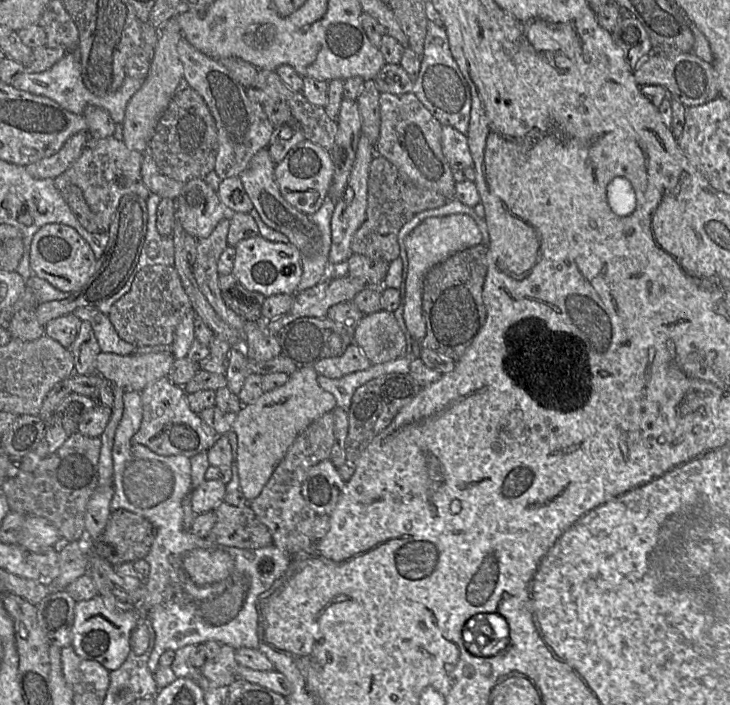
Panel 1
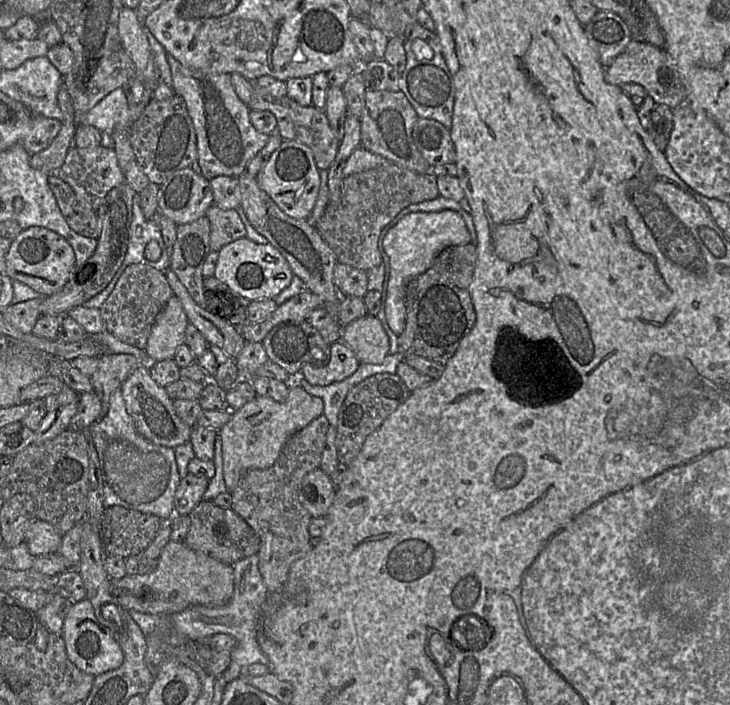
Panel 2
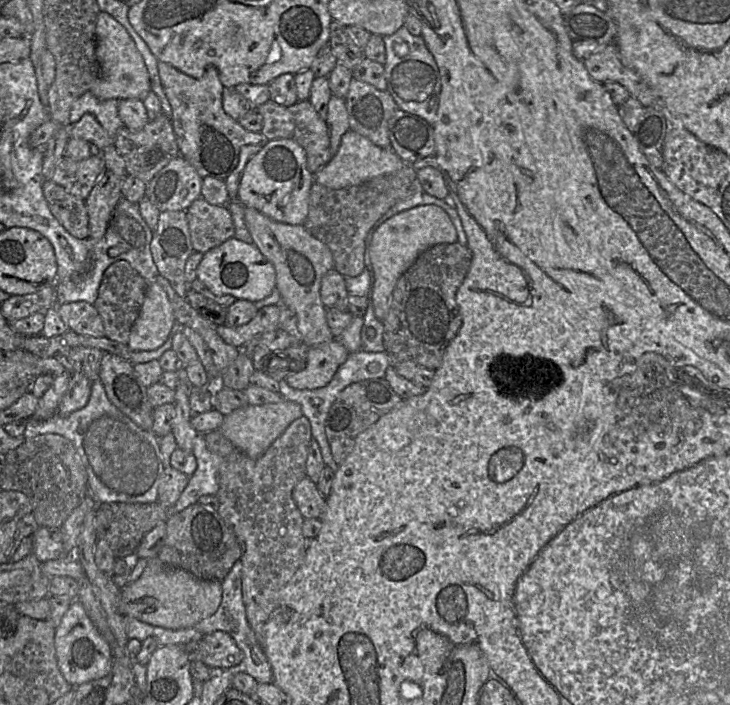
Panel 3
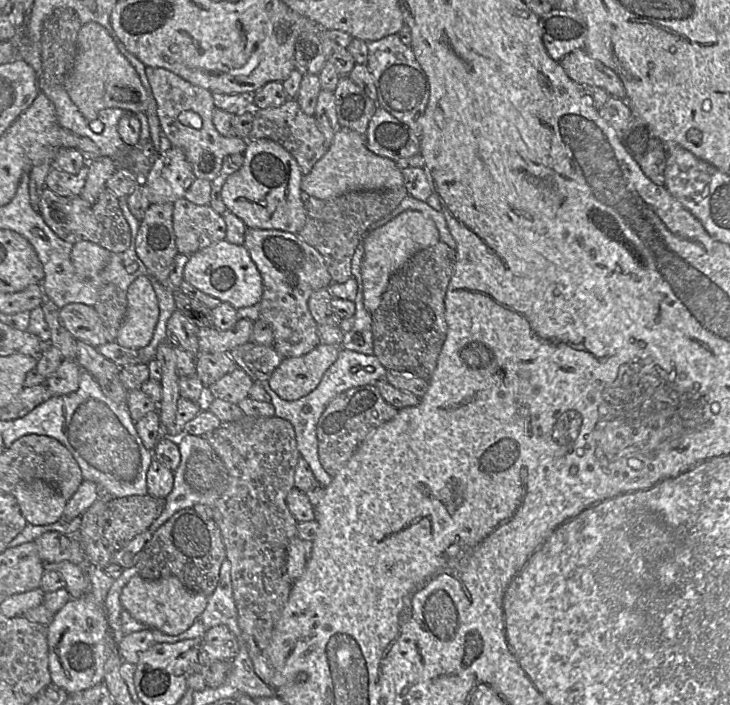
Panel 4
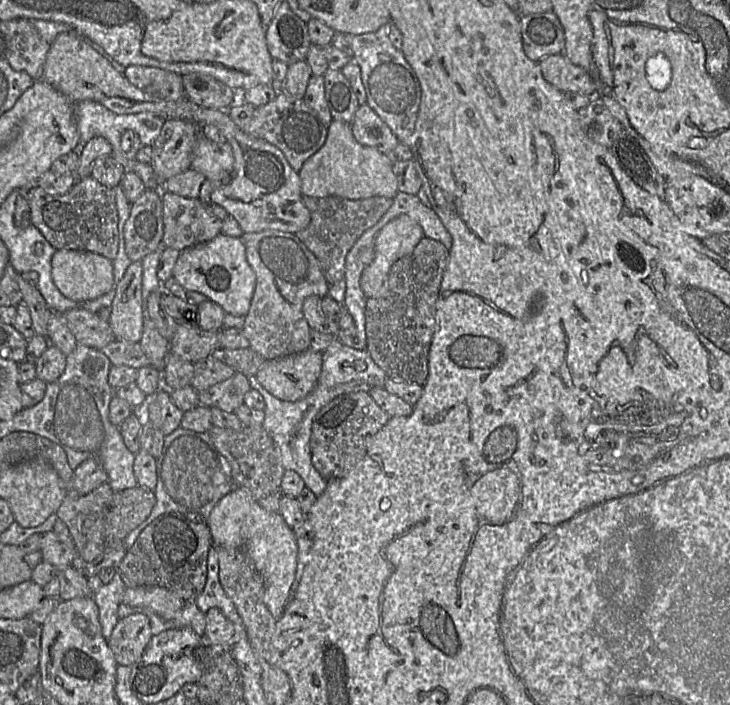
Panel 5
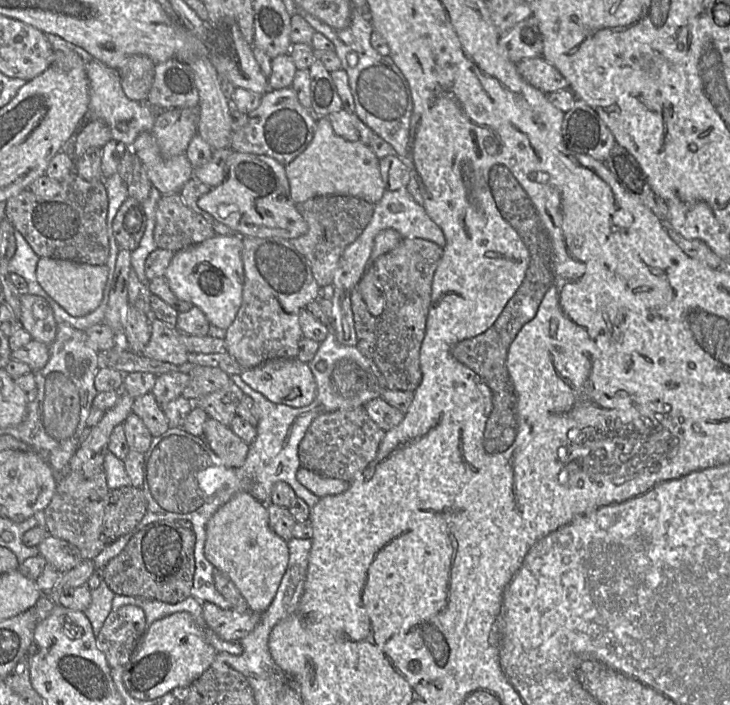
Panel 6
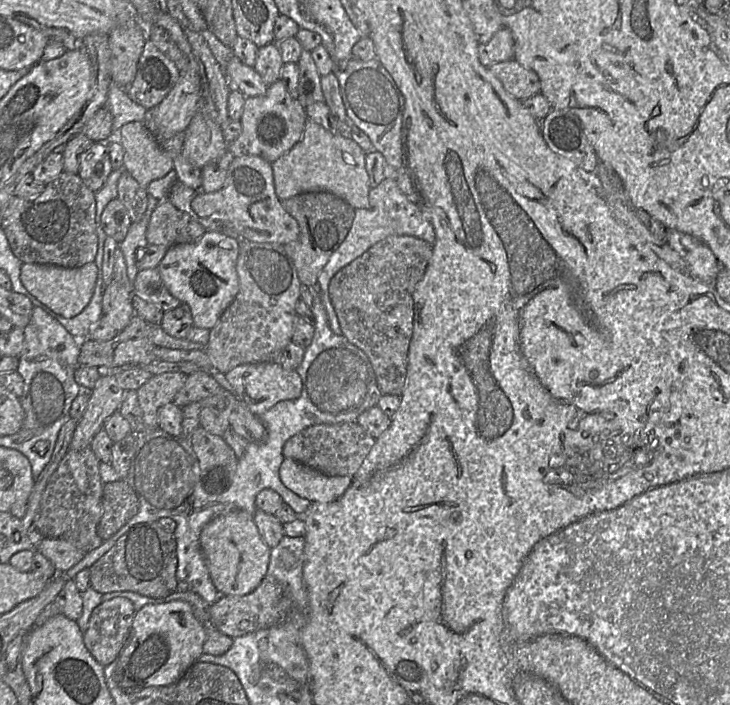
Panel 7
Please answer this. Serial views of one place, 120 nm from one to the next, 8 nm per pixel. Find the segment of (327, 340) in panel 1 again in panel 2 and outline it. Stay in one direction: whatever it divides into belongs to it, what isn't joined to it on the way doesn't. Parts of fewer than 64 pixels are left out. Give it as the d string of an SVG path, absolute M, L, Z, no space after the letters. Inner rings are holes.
M292 320L275 326L262 340L262 344L272 361L285 369L291 377L300 377L304 364L325 365L329 360L330 344L307 320Z

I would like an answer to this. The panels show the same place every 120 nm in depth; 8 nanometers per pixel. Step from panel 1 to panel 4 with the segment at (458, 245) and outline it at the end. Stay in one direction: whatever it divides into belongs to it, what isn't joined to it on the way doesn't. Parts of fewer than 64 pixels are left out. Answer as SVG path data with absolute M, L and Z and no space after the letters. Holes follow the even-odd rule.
M406 210L371 232L365 242L362 261L363 301L366 309L372 313L379 307L391 276L409 258L439 241L439 231L434 221L417 210Z

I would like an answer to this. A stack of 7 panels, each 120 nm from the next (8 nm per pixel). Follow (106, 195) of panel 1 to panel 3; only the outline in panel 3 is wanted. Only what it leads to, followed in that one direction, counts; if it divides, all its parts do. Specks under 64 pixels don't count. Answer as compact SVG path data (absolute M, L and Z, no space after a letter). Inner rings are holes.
M100 154L81 161L63 157L56 165L51 180L85 201L105 171L105 162Z

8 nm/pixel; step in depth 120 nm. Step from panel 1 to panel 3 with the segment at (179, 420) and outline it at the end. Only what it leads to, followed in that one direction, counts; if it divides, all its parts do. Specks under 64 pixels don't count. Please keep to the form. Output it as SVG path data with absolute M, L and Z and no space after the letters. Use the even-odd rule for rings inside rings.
M105 353L98 379L108 399L137 426L151 431L154 407L144 386L134 372L134 364L111 353Z

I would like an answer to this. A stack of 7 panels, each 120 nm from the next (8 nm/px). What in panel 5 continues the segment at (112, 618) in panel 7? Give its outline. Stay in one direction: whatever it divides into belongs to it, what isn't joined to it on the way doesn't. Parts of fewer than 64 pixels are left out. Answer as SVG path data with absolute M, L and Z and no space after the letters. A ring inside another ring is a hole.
M138 612L119 619L107 643L118 665L132 666L141 658L152 636L148 617Z

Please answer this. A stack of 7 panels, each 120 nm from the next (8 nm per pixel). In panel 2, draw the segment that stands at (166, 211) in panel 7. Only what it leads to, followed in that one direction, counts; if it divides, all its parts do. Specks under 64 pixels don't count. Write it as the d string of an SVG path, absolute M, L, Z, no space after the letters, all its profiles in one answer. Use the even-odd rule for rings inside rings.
M213 204L204 217L210 223L212 252L218 252L225 245L246 236L245 226L235 209L223 209Z

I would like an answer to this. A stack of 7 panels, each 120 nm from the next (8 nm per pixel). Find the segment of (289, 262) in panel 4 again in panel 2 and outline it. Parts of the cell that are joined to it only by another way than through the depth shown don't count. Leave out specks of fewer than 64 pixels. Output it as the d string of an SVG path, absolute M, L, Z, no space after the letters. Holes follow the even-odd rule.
M243 172L237 178L241 194L240 206L250 224L287 260L294 276L303 281L305 290L317 294L322 299L322 307L336 315L336 307L342 297L334 284L334 268L338 263L334 251L306 219L285 214L258 186L256 176Z

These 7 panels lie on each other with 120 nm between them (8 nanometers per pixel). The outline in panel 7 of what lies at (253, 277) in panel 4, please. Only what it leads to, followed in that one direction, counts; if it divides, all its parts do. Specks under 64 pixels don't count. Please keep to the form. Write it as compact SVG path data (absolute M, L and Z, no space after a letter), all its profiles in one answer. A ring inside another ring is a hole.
M205 231L195 242L169 247L159 263L157 269L164 286L173 297L190 308L194 327L212 329L235 299L239 291L236 262L240 240L243 239Z

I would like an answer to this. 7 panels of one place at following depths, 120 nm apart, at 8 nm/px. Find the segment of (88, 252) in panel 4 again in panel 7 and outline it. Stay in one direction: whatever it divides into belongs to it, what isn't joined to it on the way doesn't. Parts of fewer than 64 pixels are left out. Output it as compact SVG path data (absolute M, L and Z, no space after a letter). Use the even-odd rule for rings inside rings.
M88 263L81 267L64 268L54 265L23 264L20 280L27 291L54 313L72 318L83 311L90 302L96 287L98 267Z

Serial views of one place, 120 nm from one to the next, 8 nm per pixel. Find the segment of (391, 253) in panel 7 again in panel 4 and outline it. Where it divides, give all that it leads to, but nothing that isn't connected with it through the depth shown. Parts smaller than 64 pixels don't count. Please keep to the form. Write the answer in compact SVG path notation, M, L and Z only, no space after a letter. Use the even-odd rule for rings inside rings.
M439 241L415 253L391 276L379 307L371 313L374 355L387 370L429 381L447 335L445 295L455 263L456 250Z

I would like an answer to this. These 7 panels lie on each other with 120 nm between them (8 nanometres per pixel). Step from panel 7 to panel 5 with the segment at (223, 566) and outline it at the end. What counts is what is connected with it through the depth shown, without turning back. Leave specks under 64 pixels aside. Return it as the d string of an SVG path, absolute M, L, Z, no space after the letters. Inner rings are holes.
M235 487L212 509L208 517L213 546L239 548L253 561L264 580L264 602L279 619L291 600L291 588L297 570L297 538L283 517L261 507L246 487Z

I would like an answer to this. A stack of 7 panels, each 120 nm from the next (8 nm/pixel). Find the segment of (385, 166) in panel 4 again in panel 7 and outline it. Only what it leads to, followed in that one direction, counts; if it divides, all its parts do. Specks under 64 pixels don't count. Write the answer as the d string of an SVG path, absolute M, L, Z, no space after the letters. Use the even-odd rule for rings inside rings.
M308 120L301 139L271 163L275 193L280 200L285 200L305 192L329 192L354 209L369 208L371 187L365 157L366 153L350 137L334 135Z

